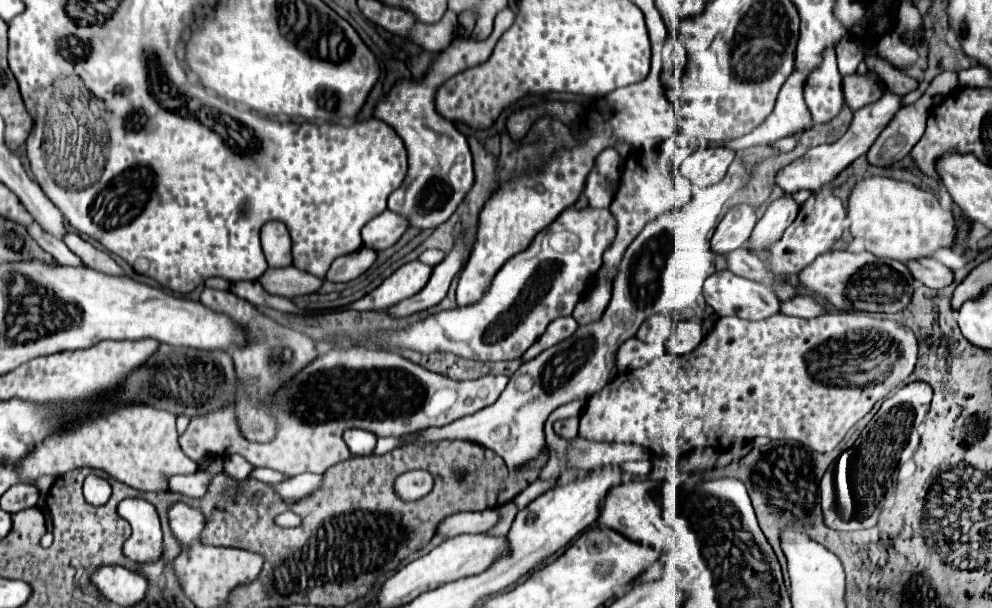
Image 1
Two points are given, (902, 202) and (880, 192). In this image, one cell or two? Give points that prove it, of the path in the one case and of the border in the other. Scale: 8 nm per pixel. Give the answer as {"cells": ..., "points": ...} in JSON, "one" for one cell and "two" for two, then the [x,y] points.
{"cells":"one","points":[[892,196]]}

